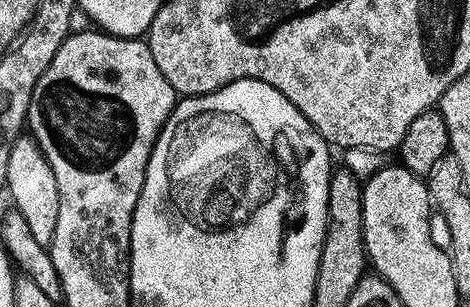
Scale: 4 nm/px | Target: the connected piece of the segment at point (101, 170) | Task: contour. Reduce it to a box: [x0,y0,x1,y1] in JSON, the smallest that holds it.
[28,30,176,211]

